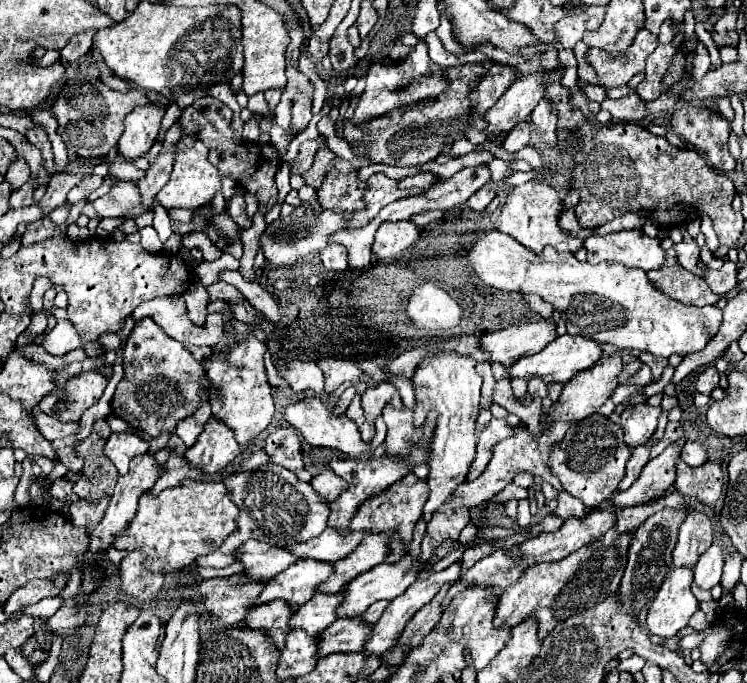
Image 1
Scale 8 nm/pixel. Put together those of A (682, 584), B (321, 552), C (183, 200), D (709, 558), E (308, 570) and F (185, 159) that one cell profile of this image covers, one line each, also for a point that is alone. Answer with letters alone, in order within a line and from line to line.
A
B
C F
D
E

